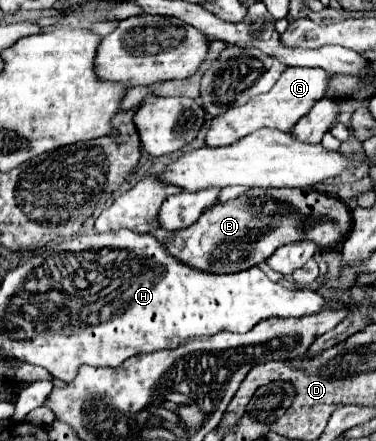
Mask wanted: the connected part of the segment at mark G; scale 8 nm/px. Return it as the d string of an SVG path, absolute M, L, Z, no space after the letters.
M289 67L287 71L281 73L279 81L269 93L253 97L247 105L241 107L231 107L227 113L215 117L211 121L211 127L205 135L205 143L209 147L221 147L221 145L231 145L237 139L263 129L271 127L277 131L291 131L293 125L311 111L311 107L325 95L327 89L327 73L323 69L311 69L311 67Z

